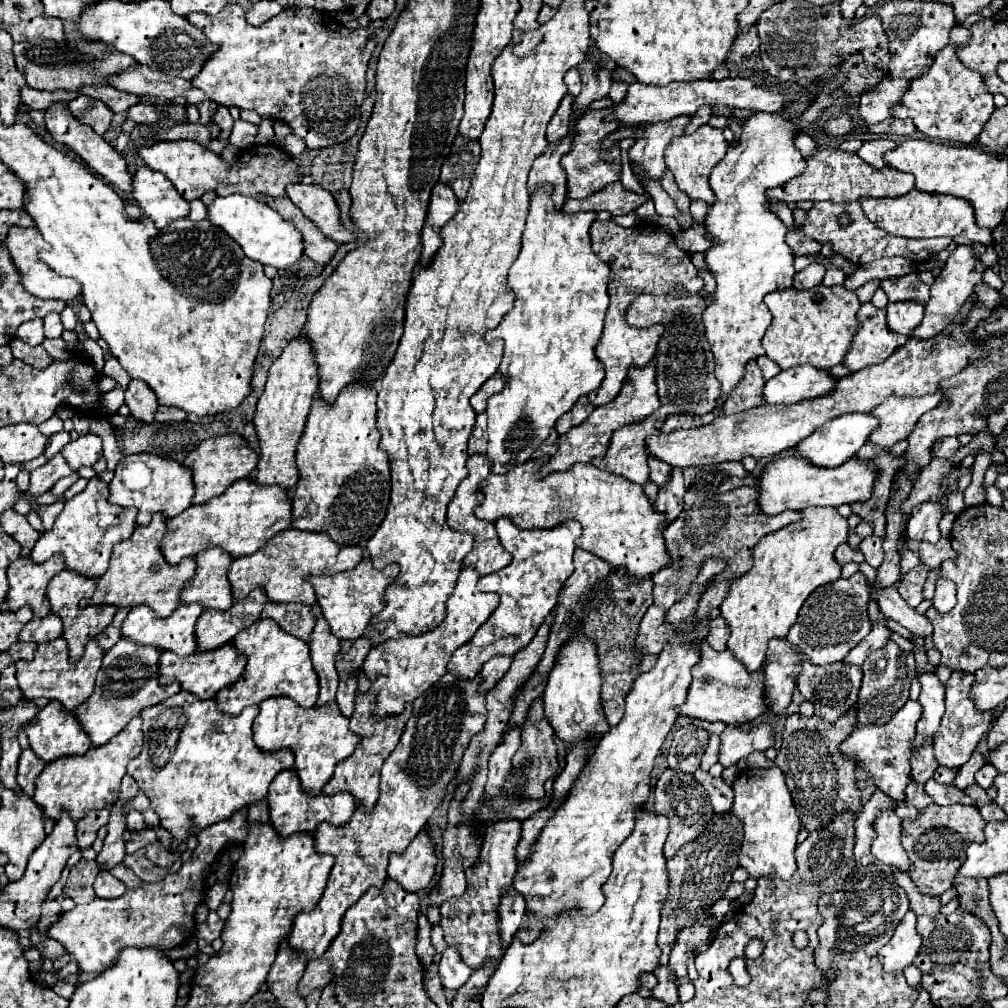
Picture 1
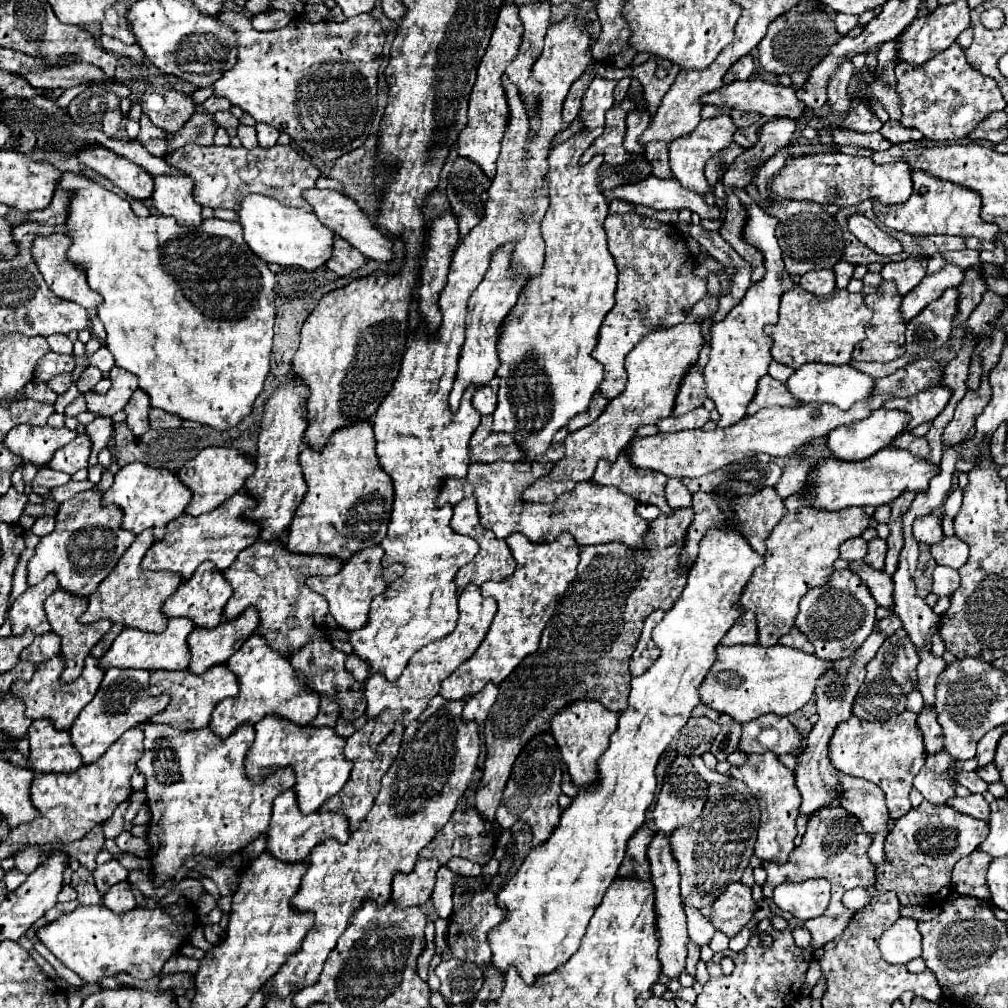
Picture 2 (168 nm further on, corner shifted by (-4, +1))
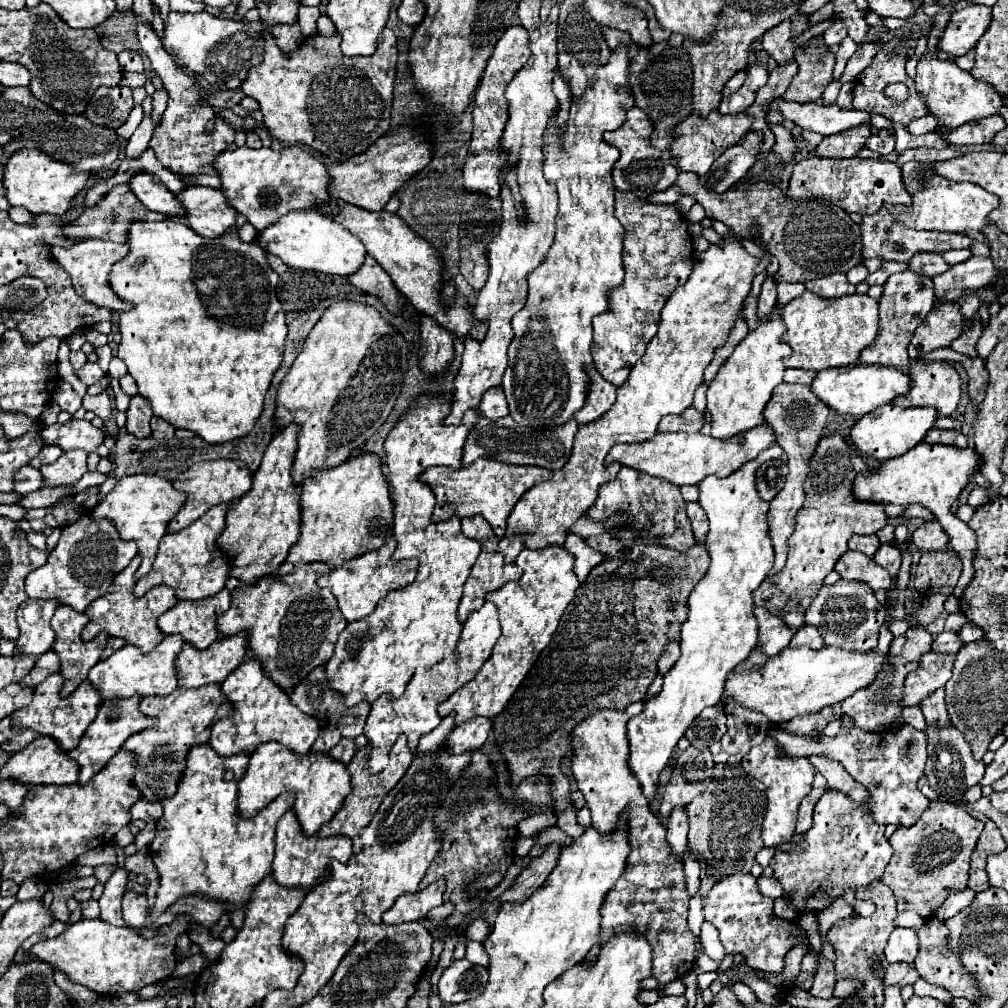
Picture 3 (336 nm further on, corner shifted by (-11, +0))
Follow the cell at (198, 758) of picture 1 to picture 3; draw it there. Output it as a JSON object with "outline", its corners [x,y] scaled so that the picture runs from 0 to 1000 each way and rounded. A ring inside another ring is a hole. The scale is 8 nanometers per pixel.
{"outline":[[[205,737],[188,743],[174,789],[160,793],[164,807],[156,814],[156,826],[148,838],[148,848],[158,864],[156,896],[150,904],[152,912],[188,886],[205,886],[209,892],[221,892],[227,896],[225,904],[243,900],[251,880],[269,864],[273,818],[291,801],[293,789],[279,787],[249,813],[241,811],[235,801],[235,779],[245,765],[247,751],[229,749],[223,753]]]}

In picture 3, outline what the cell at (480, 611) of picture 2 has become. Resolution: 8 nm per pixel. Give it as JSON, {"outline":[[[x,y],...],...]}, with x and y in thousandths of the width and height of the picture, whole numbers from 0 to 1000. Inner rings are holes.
{"outline":[[[481,596],[475,604],[465,608],[449,654],[441,654],[426,664],[414,664],[398,691],[390,693],[388,689],[378,689],[370,697],[368,707],[364,711],[362,725],[360,725],[368,740],[365,754],[368,768],[374,768],[384,761],[387,744],[396,727],[404,729],[404,737],[408,745],[412,745],[416,731],[432,723],[434,717],[438,715],[438,711],[434,709],[436,697],[441,695],[449,686],[453,686],[455,682],[459,682],[463,676],[467,676],[473,670],[477,660],[485,654],[487,644],[493,638],[493,634],[495,634],[495,608],[487,596]]]}

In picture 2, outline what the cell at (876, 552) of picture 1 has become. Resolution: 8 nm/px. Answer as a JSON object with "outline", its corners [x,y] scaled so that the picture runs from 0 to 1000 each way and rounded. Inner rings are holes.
{"outline":[[[867,534],[861,538],[861,550],[857,554],[857,558],[869,565],[875,565],[877,562],[877,554],[879,554],[879,536],[875,534]]]}

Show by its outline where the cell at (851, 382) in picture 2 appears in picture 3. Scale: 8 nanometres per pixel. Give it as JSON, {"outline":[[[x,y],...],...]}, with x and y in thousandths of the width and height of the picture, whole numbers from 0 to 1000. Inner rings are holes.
{"outline":[[[842,362],[842,364],[822,364],[818,368],[813,368],[811,374],[805,380],[805,388],[818,398],[824,406],[840,412],[854,414],[874,402],[884,400],[888,394],[898,392],[902,388],[902,372],[898,372],[892,366],[886,364],[874,364],[874,362]]]}

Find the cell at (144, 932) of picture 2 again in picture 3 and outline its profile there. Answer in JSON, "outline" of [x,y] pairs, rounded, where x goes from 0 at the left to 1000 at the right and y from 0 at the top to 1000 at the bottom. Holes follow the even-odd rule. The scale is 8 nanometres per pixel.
{"outline":[[[180,908],[174,916],[162,918],[158,926],[144,932],[132,920],[112,920],[102,912],[78,912],[66,920],[59,930],[43,932],[31,939],[31,945],[47,953],[49,957],[61,961],[72,975],[84,977],[100,987],[114,987],[126,983],[138,983],[154,973],[168,971],[174,963],[174,932],[188,922],[188,908]],[[182,918],[182,922],[176,922]]]}

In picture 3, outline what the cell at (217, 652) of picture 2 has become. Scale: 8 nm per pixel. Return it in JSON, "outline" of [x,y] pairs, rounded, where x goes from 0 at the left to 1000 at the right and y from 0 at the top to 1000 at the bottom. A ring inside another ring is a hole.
{"outline":[[[247,628],[217,632],[205,644],[195,644],[195,642],[184,638],[180,648],[176,650],[176,658],[174,658],[176,668],[178,668],[178,682],[201,682],[207,678],[221,678],[223,672],[241,658],[241,652],[245,648],[245,634],[247,634]]]}

